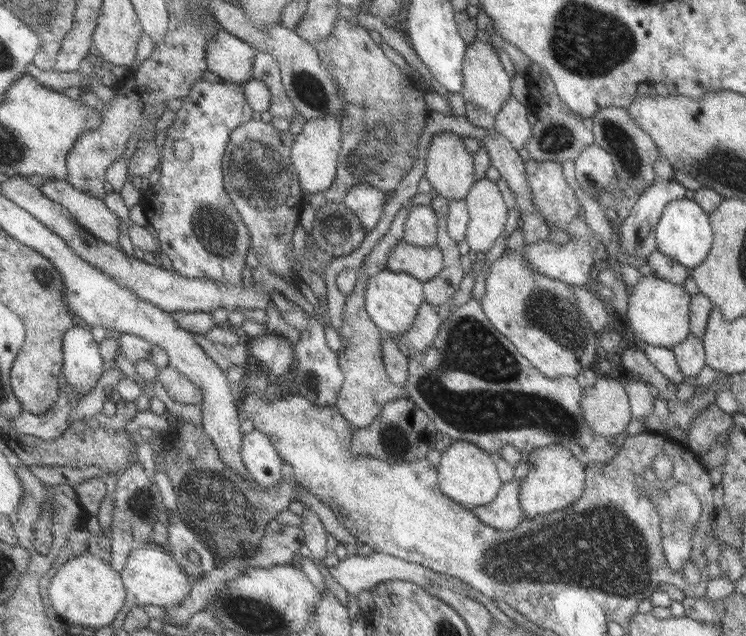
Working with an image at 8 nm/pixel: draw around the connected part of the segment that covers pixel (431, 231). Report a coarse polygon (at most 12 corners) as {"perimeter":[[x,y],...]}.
{"perimeter":[[413,205],[402,240],[419,248],[436,241],[436,214]]}

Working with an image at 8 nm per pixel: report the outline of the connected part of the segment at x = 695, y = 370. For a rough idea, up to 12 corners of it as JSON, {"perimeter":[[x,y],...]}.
{"perimeter":[[689,334],[671,349],[681,375],[704,366],[702,339]]}

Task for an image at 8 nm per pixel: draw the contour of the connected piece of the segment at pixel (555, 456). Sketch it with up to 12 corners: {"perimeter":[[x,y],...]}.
{"perimeter":[[563,445],[531,450],[518,481],[525,518],[581,497],[585,469]]}

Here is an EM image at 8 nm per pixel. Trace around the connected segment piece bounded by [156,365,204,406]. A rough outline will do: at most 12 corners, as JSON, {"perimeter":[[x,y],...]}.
{"perimeter":[[170,365],[160,382],[175,403],[201,406],[202,391]]}

